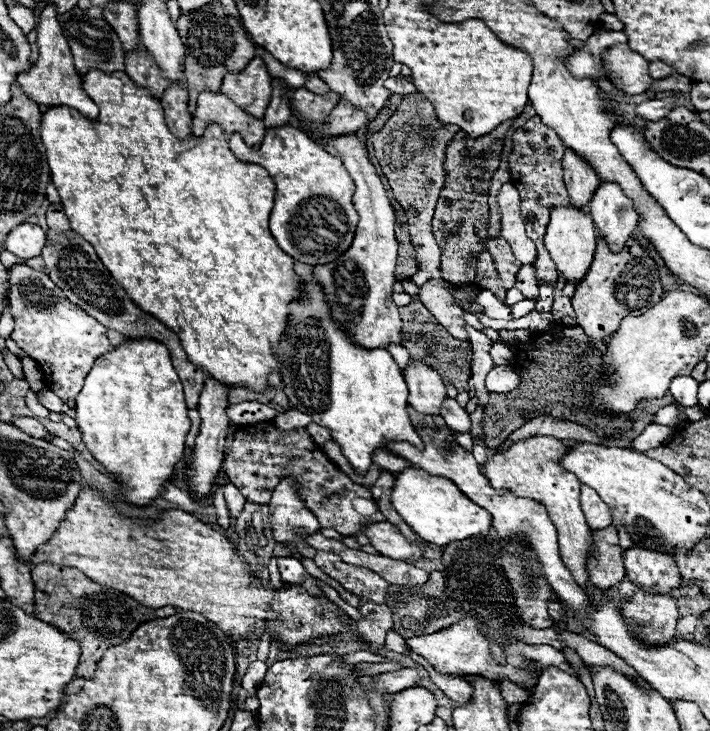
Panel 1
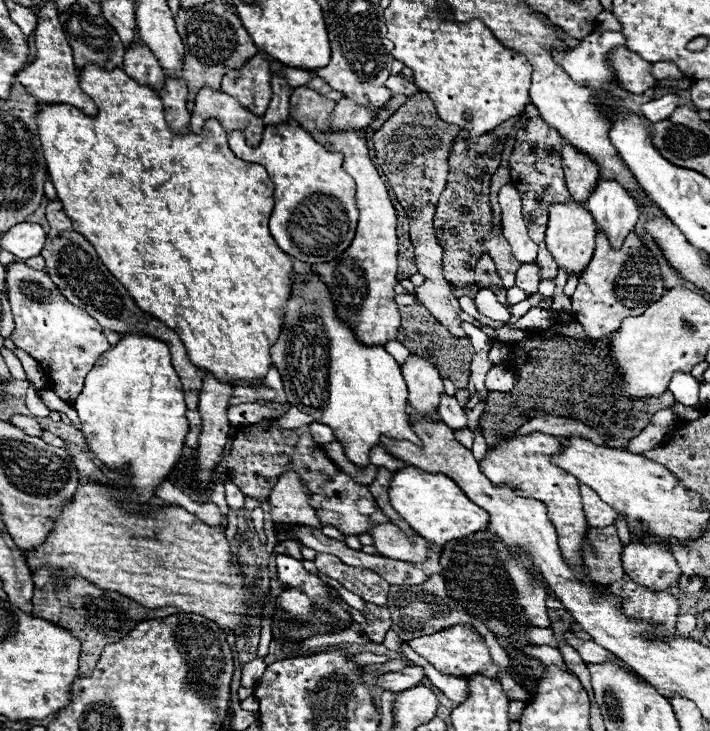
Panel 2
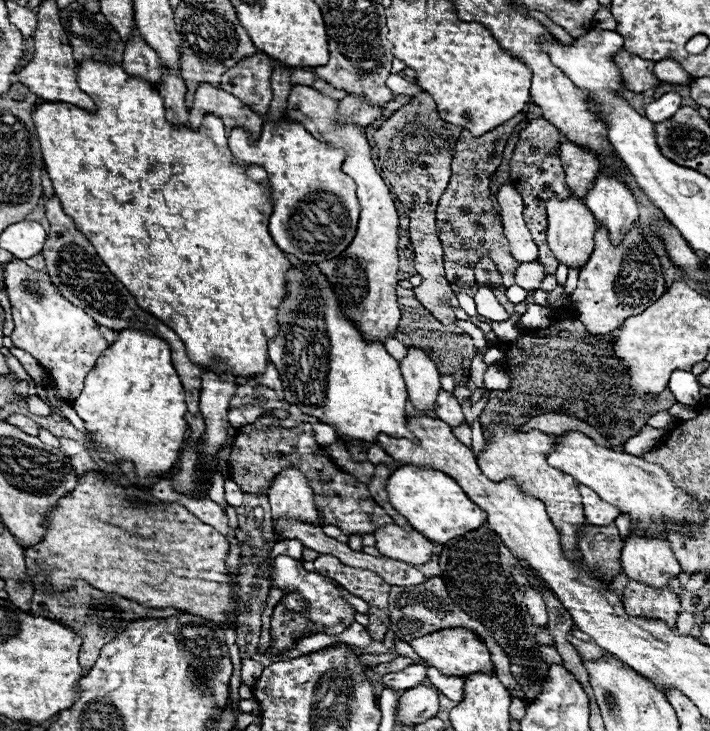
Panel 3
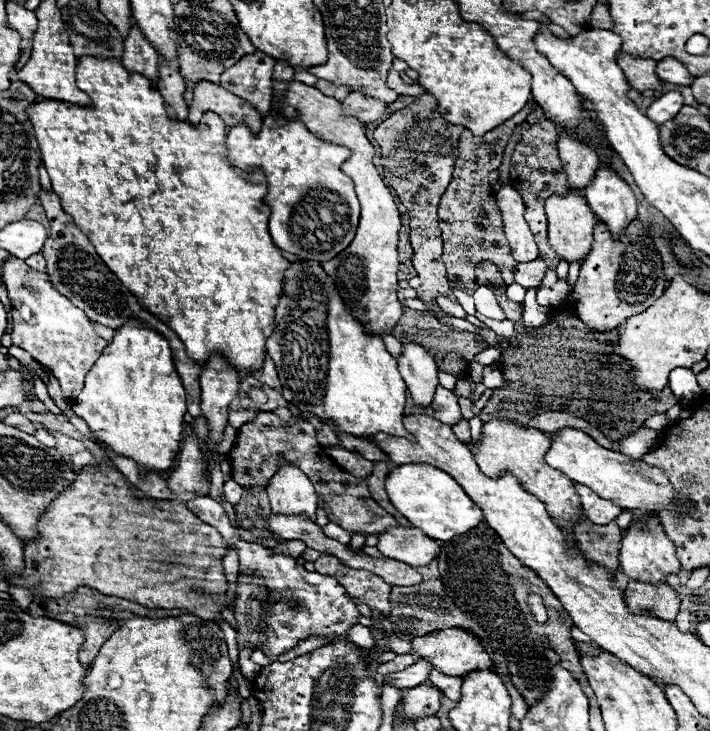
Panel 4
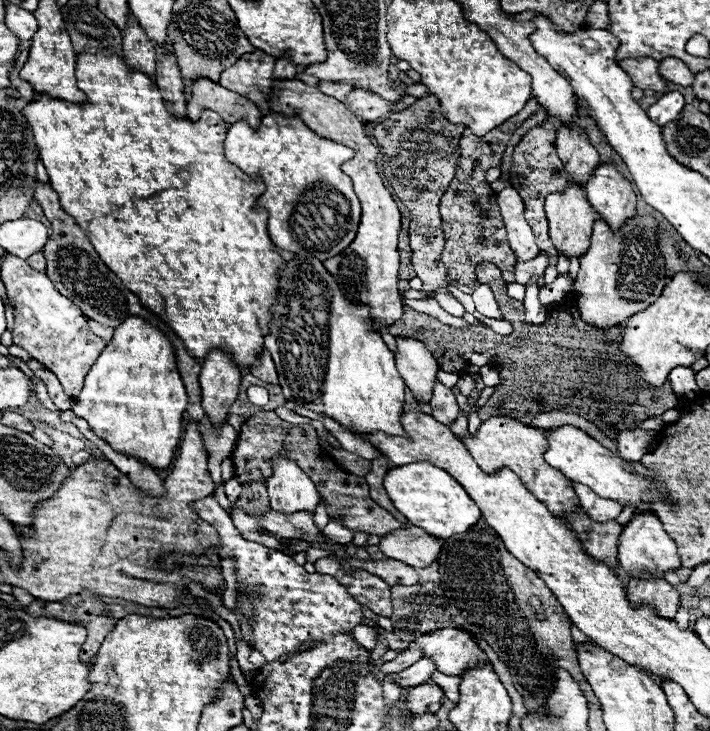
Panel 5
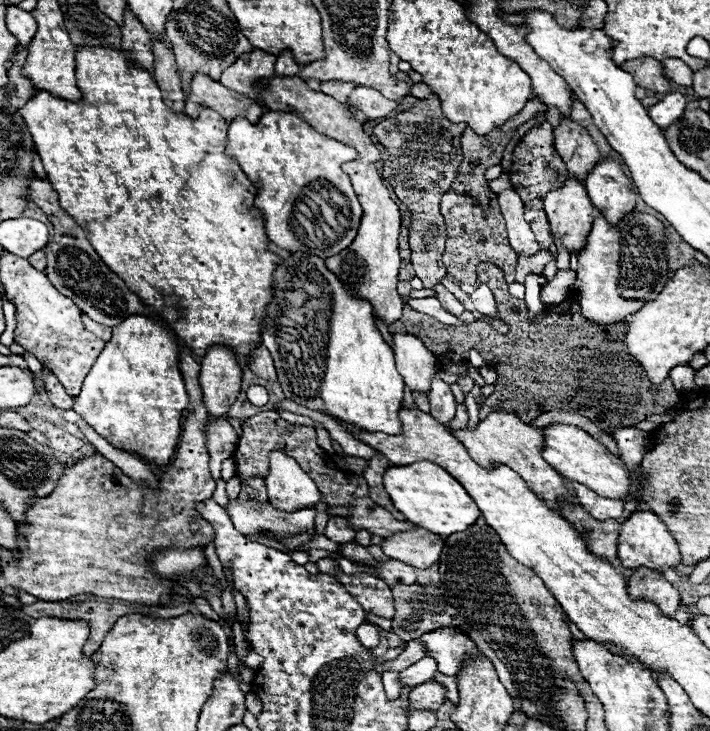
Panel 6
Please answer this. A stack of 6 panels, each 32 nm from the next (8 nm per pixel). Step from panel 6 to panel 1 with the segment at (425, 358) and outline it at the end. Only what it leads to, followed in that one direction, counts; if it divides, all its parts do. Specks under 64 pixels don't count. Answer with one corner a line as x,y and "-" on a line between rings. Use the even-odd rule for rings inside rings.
410,362
406,368
406,384
410,388
408,404
430,416
438,416
446,398
446,386
442,378
422,362

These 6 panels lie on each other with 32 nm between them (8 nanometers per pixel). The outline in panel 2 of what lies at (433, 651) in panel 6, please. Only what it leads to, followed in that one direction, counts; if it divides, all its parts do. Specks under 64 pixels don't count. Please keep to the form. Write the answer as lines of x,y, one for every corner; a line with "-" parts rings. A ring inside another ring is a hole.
456,624
456,626
440,630
436,634
408,640
408,646
414,652
418,652
422,658
426,658
442,674
452,674
452,676
482,674
488,678
498,678
498,674
500,674
500,668
490,658
486,640
476,632
476,628
472,624

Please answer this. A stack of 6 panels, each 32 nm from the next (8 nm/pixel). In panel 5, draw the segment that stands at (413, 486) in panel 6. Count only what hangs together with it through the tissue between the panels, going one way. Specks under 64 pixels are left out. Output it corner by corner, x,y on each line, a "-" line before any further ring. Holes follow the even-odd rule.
426,462
392,468
392,472
388,472
384,478
384,486
396,510
404,514
412,526
418,526
440,540
448,540
448,536
470,530
482,518
480,508
472,502
464,488
460,488
460,484
448,472

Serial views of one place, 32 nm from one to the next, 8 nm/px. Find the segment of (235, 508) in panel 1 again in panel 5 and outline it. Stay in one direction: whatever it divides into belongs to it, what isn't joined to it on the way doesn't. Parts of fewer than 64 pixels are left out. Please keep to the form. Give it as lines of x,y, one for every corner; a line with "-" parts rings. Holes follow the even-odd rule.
232,478
232,480
228,480
228,482
224,482
224,492
226,492
226,496
228,496
228,500
230,502
236,502
238,498
240,498
240,492
242,492
242,486

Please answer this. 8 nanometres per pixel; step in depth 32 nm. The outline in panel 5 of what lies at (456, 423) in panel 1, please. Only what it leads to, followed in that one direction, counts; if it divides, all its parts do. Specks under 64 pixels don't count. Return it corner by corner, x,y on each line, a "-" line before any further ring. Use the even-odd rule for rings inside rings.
440,382
434,386
434,394
432,394
430,406
432,406
432,416
436,420
440,420
442,424
452,424
458,418
458,412
460,412
456,396
452,394
450,388
446,388

